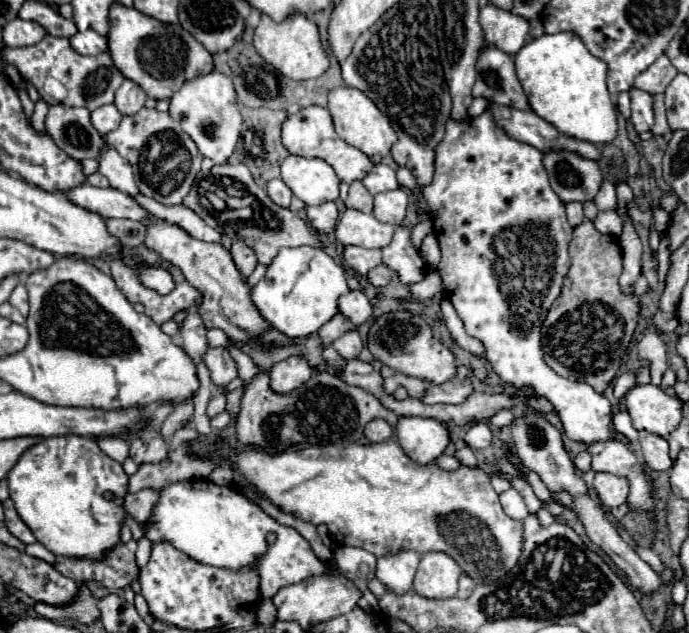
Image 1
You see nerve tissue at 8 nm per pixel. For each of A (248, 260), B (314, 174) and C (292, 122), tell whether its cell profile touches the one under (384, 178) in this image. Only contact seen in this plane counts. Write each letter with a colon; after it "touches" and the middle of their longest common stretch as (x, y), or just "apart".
A: apart
B: apart
C: touches (367, 172)

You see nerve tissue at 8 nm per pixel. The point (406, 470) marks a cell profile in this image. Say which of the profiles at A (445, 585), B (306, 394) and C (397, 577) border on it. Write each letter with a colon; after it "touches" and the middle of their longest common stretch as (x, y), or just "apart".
A: touches (447, 555)
B: touches (299, 448)
C: touches (400, 551)

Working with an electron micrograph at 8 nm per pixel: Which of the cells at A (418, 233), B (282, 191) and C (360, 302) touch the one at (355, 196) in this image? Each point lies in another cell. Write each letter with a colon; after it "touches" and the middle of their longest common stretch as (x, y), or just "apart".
A: apart
B: apart
C: apart

